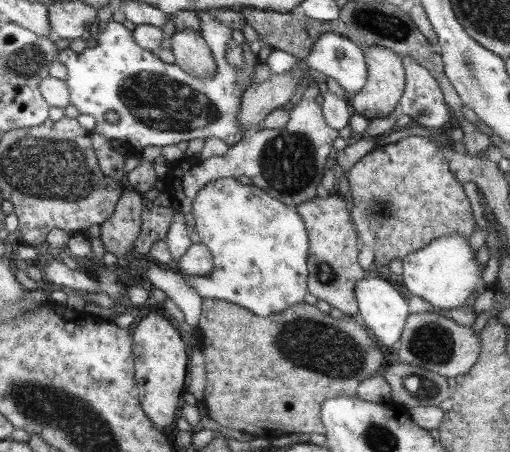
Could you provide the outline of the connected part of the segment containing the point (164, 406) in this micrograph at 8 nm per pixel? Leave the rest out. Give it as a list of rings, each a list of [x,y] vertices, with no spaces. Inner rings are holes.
[[[149,313],[137,323],[132,334],[132,351],[135,359],[135,393],[141,410],[153,422],[155,427],[161,429],[175,419],[177,403],[183,391],[185,379],[185,365],[187,365],[187,351],[184,341],[175,327],[169,325],[167,318]]]

